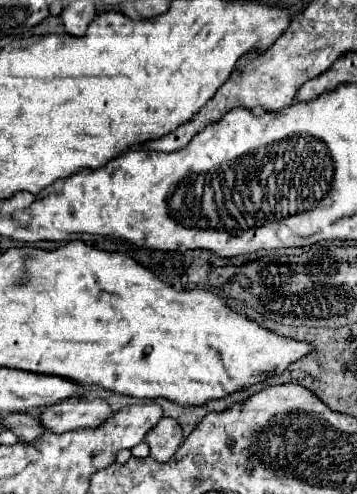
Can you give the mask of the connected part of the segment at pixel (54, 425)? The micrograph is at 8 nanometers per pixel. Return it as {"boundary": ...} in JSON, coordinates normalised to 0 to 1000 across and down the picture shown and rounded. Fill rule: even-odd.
{"boundary":[[[182,808],[143,820],[109,848],[143,877],[188,877],[210,868],[272,868],[300,852],[322,832],[289,808]]]}

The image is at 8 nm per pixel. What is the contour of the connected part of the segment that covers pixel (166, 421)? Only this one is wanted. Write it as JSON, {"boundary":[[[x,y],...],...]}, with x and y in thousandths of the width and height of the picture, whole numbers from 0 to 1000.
{"boundary":[[[451,844],[445,856],[423,868],[423,877],[412,877],[406,893],[423,905],[423,925],[462,937],[468,929],[485,925],[485,917],[501,909],[513,893],[507,860],[490,848]]]}

